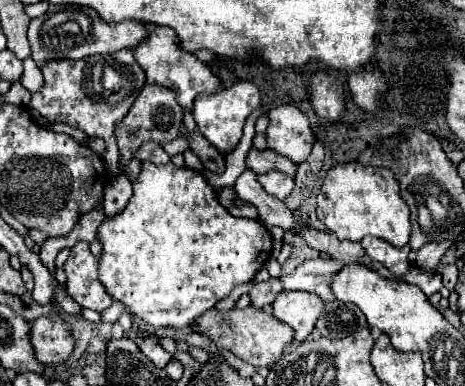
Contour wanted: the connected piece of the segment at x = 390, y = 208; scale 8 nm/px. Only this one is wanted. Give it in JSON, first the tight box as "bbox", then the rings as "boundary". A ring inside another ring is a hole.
{"bbox":[318,164,410,248],"boundary":[[[340,164],[334,166],[320,188],[318,194],[318,220],[332,230],[340,240],[360,242],[364,236],[374,236],[402,248],[410,242],[410,218],[408,206],[400,196],[400,184],[394,172],[388,168],[362,166],[362,164]]]}

